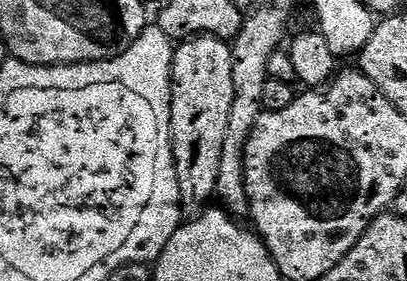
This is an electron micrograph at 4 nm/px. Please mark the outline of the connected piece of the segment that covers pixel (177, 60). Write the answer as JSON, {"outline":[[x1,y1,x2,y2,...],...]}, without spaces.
{"outline":[[200,35,179,42,174,49,170,93,170,144,180,185,182,210,197,217,215,198,216,173,220,173,220,153,228,133,228,113,232,113,231,44,214,35]]}

